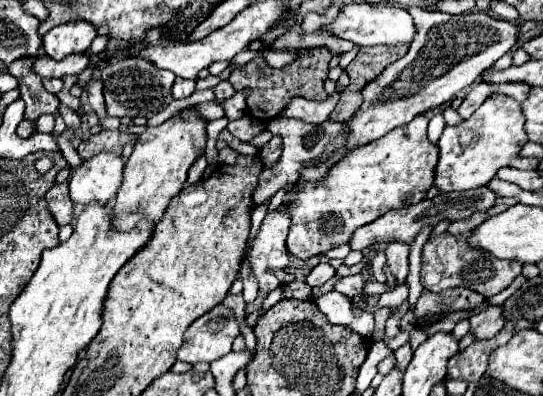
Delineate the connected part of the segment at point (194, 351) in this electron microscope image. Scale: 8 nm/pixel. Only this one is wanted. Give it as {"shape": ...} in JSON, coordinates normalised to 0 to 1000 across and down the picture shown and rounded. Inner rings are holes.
{"shape":[[[401,768],[368,798],[339,843],[339,869],[328,884],[335,914],[394,914],[427,884],[431,854],[442,843],[442,818],[420,773]]]}

